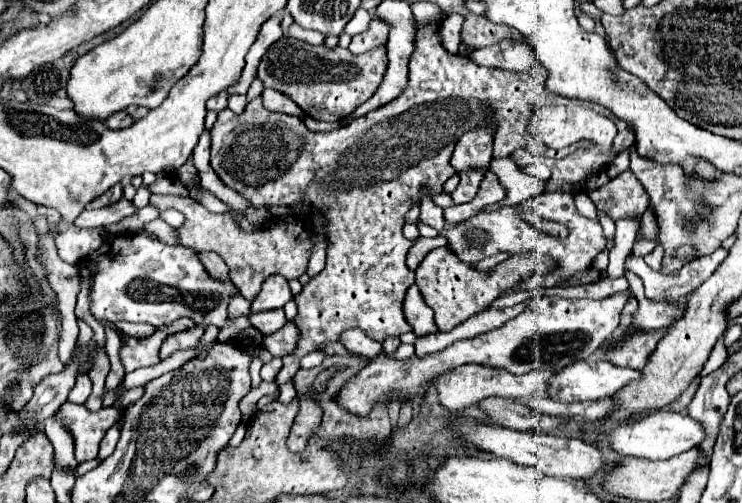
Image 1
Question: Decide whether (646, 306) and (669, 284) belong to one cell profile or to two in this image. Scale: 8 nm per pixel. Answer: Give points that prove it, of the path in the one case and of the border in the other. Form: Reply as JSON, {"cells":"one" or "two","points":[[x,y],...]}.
{"cells":"two","points":[[627,270],[639,275],[644,284],[644,293],[650,300],[663,302],[685,299]]}

